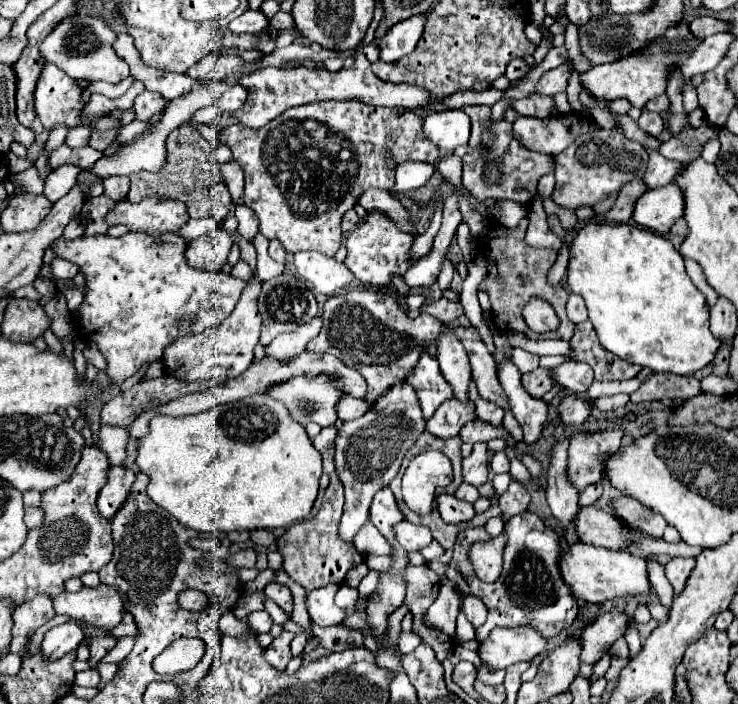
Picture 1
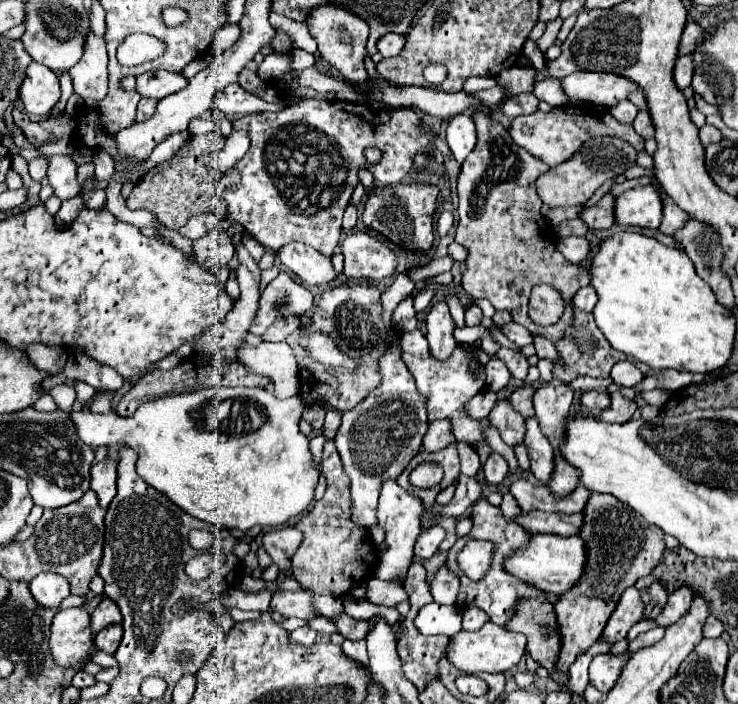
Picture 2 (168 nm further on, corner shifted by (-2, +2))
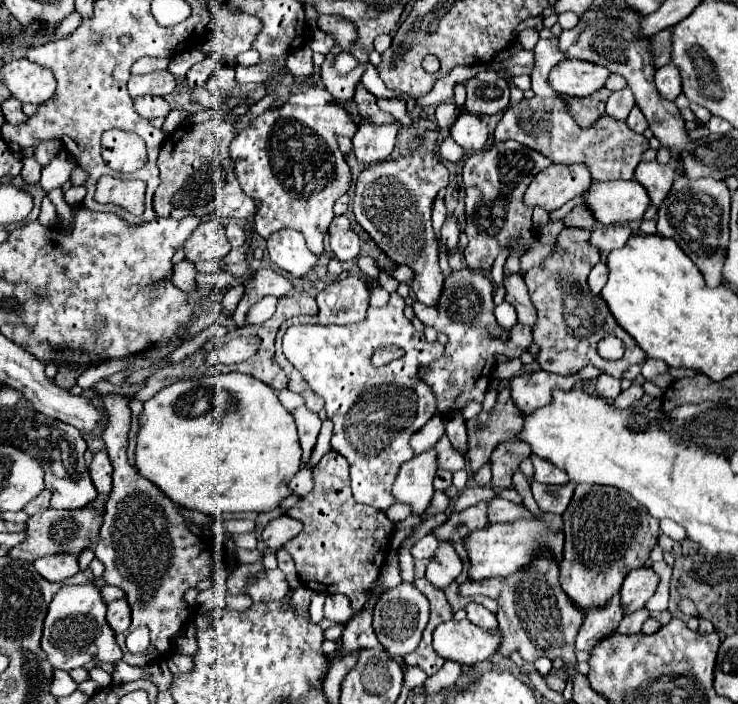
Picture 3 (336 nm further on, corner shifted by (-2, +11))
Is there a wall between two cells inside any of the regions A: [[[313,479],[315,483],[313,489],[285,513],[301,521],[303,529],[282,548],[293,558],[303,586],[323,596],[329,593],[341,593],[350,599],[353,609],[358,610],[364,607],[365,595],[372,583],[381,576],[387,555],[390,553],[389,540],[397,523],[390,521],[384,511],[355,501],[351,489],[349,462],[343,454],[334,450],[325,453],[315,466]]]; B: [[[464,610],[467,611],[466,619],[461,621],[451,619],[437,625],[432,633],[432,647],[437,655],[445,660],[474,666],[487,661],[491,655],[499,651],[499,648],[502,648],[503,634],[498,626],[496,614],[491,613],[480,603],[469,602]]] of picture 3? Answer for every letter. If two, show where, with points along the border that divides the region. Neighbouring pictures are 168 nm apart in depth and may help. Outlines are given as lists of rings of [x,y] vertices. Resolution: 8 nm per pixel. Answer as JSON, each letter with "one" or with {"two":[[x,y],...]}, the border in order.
{"A":"one","B":{"two":[[466,619],[468,618],[480,626],[498,626]]}}

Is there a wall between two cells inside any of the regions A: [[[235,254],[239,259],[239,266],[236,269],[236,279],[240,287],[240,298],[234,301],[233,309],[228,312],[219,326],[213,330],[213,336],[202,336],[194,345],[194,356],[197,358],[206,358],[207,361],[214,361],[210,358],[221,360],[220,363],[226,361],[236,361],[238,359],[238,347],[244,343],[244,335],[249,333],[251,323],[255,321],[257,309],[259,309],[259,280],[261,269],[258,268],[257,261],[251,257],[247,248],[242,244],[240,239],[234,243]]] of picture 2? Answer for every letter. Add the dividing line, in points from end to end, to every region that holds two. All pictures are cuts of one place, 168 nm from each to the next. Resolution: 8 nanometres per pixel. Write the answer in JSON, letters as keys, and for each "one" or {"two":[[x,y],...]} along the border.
{"A":"one"}

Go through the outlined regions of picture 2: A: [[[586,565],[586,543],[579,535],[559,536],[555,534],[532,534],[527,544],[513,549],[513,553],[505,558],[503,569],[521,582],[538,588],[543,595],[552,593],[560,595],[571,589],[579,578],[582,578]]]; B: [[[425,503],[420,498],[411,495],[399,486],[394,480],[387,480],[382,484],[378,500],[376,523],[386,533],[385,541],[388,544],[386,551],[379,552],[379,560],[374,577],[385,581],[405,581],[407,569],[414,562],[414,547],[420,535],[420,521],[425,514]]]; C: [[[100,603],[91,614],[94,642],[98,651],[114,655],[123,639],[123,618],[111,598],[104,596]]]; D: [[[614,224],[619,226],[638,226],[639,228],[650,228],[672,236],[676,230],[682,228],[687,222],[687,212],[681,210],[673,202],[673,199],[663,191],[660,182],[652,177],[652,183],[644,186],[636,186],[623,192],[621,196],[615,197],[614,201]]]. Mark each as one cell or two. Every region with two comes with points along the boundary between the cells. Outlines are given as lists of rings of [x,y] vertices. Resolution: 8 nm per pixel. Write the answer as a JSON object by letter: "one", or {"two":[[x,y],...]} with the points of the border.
{"A":"one","B":"one","C":{"two":[[121,623],[109,623],[96,635]]},"D":{"two":[[651,185],[658,191],[662,203],[662,216],[658,229]]}}

